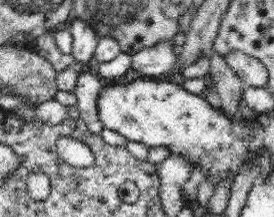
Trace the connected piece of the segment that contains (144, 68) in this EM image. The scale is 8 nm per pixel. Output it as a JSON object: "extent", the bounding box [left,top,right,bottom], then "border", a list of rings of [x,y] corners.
{"extent":[131,40,179,78],"border":[[[169,40],[157,43],[155,47],[143,49],[132,55],[131,68],[141,74],[143,78],[158,77],[169,74],[177,65],[179,49]]]}

